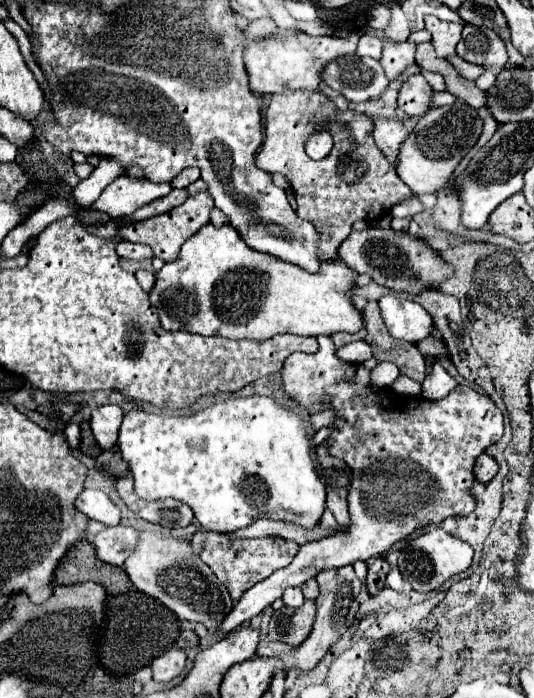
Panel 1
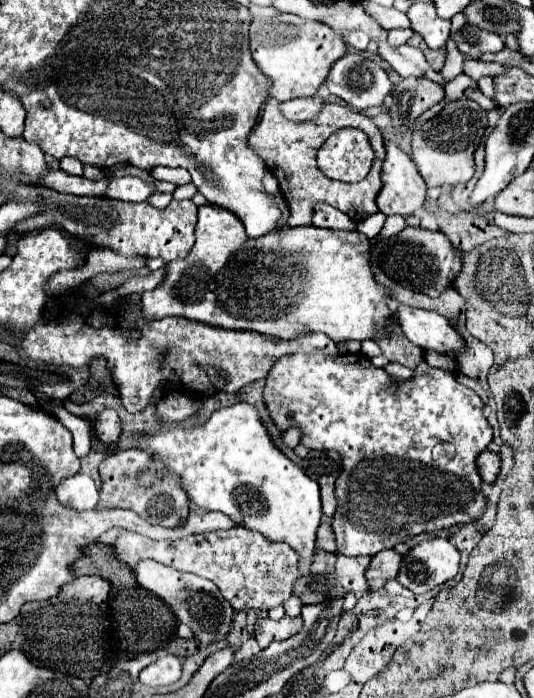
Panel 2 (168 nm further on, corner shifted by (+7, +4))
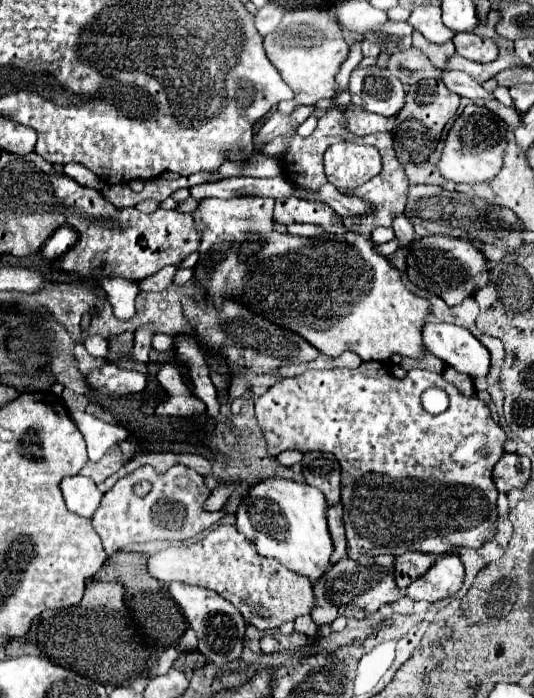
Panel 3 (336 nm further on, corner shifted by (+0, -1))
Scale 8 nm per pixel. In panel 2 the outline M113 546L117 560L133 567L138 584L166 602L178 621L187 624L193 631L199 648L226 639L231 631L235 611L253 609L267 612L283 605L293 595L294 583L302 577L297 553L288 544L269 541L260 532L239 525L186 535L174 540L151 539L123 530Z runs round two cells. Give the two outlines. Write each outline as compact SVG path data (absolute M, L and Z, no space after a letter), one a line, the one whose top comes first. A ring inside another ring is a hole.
M239 525L174 540L151 539L123 530L113 546L117 560L131 567L149 559L178 569L179 572L206 578L219 588L234 611L253 609L267 612L277 608L293 595L294 583L302 577L297 553L288 544L269 541L260 532Z
M149 559L135 565L133 571L142 588L156 594L170 606L179 622L187 624L193 631L199 648L226 639L231 631L235 611L213 582L193 573L179 572L178 569Z

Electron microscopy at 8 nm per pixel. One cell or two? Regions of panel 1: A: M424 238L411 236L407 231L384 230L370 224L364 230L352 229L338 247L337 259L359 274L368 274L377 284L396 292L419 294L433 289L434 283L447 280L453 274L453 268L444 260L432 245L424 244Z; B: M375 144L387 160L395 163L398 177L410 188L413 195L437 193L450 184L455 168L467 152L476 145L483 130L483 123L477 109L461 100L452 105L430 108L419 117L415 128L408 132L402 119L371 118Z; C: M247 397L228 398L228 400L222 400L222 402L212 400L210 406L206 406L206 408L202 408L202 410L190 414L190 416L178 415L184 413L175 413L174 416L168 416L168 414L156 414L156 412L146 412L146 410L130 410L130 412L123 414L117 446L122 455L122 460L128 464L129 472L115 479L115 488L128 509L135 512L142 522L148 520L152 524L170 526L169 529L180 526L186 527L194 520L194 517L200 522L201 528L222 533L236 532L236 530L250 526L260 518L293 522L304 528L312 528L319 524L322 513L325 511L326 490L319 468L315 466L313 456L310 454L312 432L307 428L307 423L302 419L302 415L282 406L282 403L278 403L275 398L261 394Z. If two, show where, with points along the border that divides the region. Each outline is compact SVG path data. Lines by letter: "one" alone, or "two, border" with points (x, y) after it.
A: one
B: two, border (409, 132), (399, 145), (396, 163)
C: two, border (128, 472), (140, 497), (149, 500), (173, 497), (183, 501), (194, 516)

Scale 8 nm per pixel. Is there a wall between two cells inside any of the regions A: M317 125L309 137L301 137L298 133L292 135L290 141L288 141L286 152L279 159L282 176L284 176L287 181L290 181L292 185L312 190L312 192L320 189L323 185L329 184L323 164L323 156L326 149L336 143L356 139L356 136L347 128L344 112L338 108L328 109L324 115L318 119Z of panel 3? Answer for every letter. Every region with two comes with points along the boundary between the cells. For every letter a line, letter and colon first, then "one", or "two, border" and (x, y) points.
A: one

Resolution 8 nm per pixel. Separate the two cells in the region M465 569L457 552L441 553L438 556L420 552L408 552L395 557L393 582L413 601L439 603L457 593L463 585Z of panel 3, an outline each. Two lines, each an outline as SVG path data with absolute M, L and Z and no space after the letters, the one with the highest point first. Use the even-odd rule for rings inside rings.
M451 551L435 556L431 567L410 583L405 595L413 601L439 603L457 593L463 585L465 569L457 552Z
M414 551L396 556L393 565L393 582L402 592L405 592L410 583L420 575L424 575L424 572L431 567L434 561L433 554Z

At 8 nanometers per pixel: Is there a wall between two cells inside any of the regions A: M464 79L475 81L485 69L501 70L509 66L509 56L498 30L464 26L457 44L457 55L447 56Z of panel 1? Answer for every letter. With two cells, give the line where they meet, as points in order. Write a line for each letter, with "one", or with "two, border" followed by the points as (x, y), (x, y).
A: two, border (456, 55), (476, 63), (484, 69)

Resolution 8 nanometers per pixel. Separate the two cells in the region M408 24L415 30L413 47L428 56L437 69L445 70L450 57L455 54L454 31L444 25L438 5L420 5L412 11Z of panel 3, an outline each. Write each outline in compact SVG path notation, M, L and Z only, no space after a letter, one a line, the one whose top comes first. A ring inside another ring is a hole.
M438 5L416 7L407 22L434 45L442 45L455 37L454 31L442 22L441 8Z
M414 31L412 34L413 47L419 49L422 53L428 56L431 64L437 69L445 70L447 68L450 57L455 54L455 46L453 40L447 41L442 45L434 45L427 41L419 31Z

